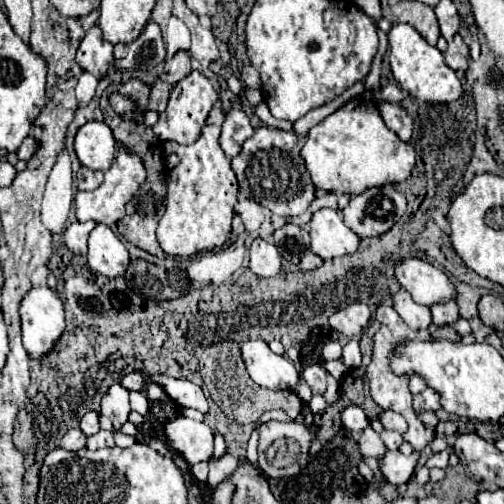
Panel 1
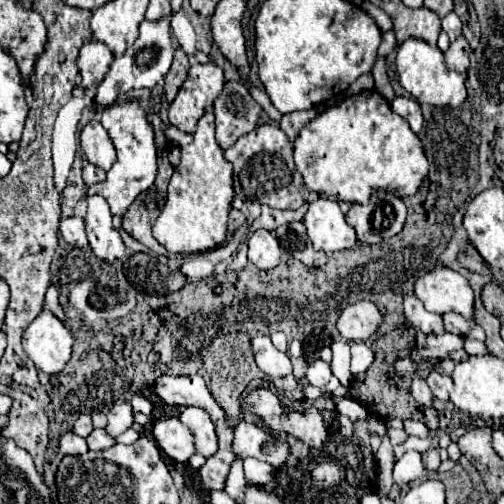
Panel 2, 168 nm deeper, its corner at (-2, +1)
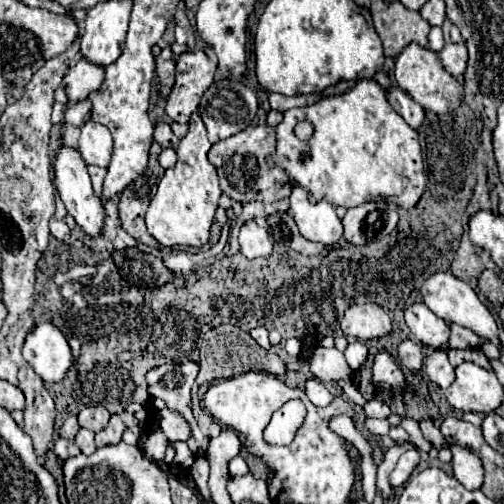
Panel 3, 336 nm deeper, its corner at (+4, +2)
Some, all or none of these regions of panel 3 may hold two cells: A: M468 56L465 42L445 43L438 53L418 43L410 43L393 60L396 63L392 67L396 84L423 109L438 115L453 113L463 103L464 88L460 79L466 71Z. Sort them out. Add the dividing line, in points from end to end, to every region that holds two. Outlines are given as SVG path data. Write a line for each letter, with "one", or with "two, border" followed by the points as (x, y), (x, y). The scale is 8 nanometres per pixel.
A: two, border (438, 53), (439, 61), (443, 67), (459, 79)

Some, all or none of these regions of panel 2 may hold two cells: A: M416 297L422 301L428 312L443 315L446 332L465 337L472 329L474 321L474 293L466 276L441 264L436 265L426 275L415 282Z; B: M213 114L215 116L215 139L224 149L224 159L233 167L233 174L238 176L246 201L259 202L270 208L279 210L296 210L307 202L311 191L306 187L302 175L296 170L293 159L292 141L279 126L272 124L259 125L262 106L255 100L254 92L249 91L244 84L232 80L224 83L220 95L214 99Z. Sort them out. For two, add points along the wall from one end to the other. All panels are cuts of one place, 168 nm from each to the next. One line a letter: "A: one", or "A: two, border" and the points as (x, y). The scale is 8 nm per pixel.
A: two, border (443, 315), (454, 311), (472, 321)
B: two, border (258, 125), (244, 133), (224, 150)

